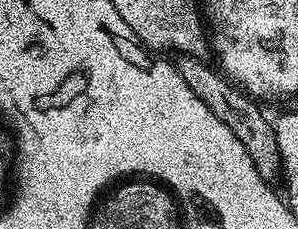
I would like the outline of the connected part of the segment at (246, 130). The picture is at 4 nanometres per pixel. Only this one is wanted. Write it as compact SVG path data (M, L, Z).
M189 54L180 55L176 59L175 68L187 80L187 88L215 112L235 132L235 137L239 139L239 144L247 148L247 156L251 156L251 161L255 164L255 169L259 171L259 176L270 184L278 181L281 169L281 157L279 156L279 140L275 140L273 122L263 111L260 110L258 103L250 98L239 86L235 85L220 69L206 65L207 62L202 58L192 58Z

